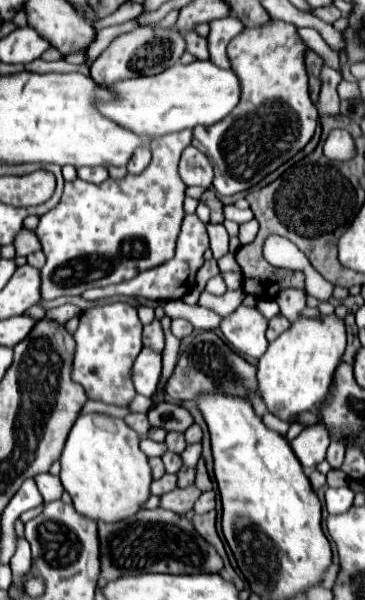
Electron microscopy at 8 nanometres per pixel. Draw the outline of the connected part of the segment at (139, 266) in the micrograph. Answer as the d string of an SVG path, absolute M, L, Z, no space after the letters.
M182 130L178 134L168 134L150 142L152 162L138 174L126 174L120 180L108 178L102 184L90 184L84 180L66 182L60 204L48 214L40 216L36 234L42 242L46 254L46 264L40 270L40 298L54 300L60 296L78 296L88 288L110 286L122 280L134 278L138 272L160 266L174 256L176 238L184 220L184 182L178 176L178 160L186 146L190 146L192 130Z

